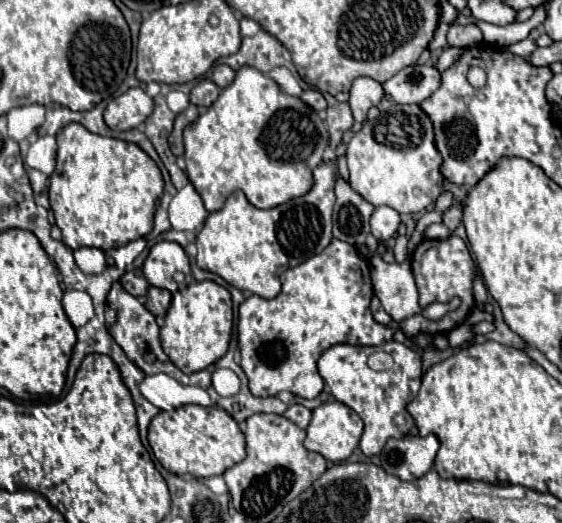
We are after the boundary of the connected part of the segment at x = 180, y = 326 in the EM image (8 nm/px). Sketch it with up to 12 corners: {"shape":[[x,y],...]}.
{"shape":[[214,281],[172,295],[163,350],[186,375],[226,351],[232,299]]}

